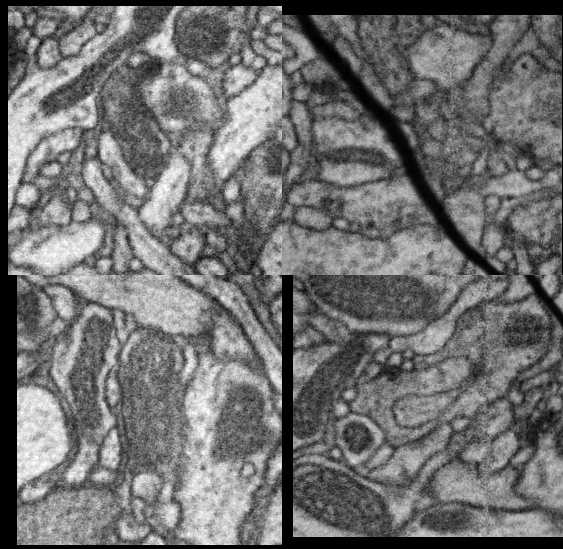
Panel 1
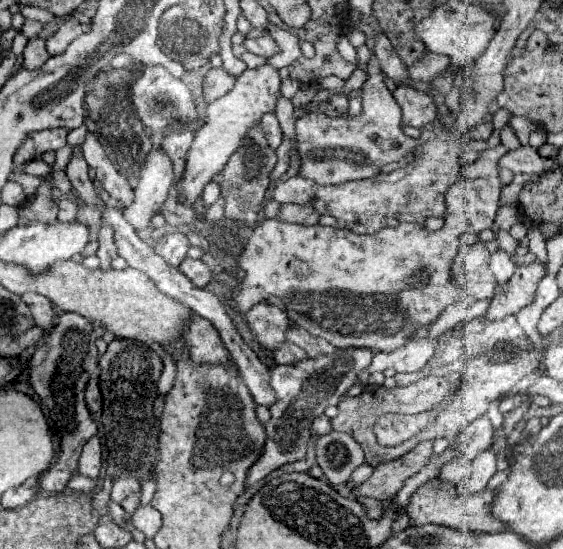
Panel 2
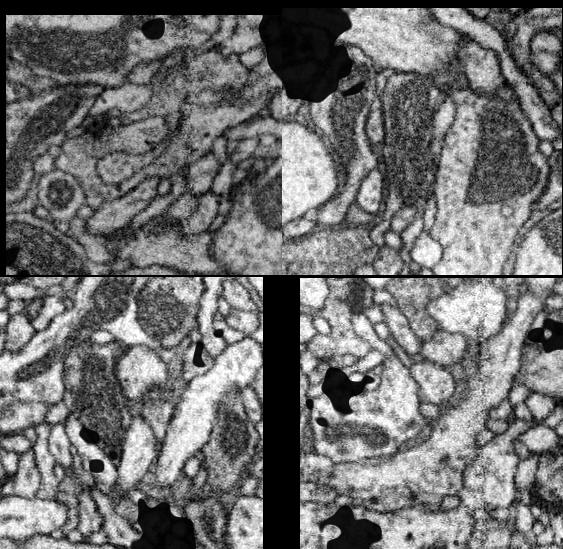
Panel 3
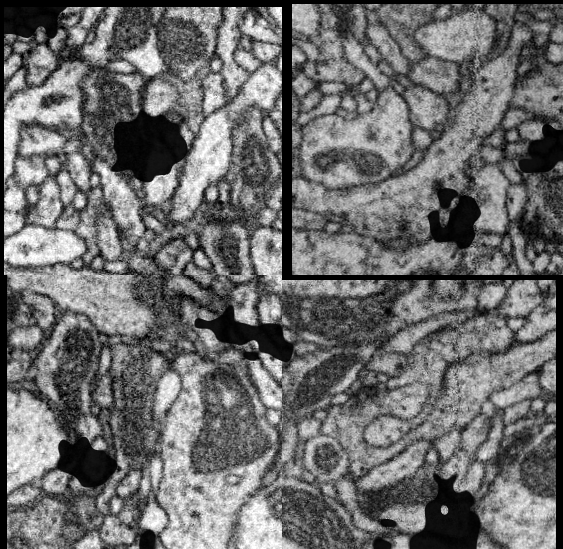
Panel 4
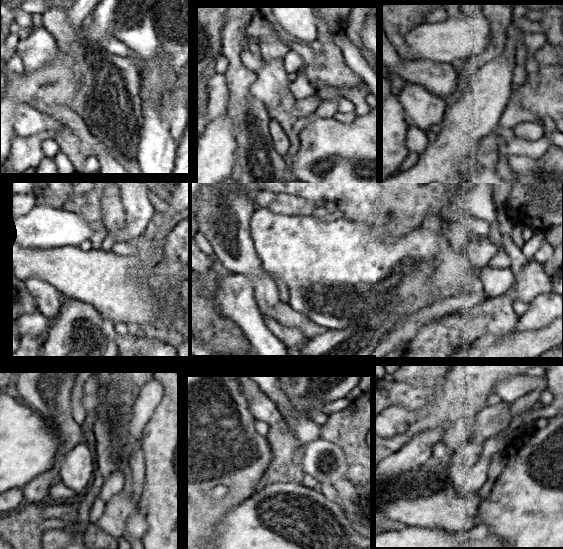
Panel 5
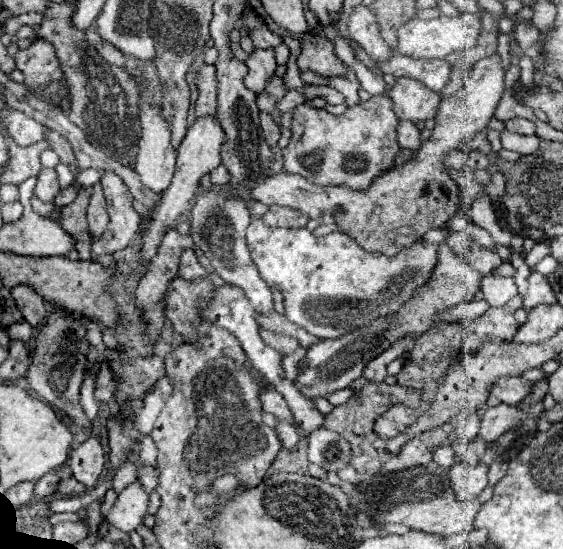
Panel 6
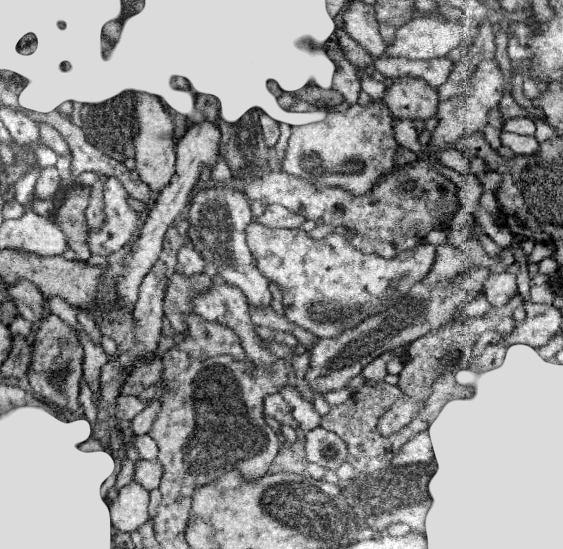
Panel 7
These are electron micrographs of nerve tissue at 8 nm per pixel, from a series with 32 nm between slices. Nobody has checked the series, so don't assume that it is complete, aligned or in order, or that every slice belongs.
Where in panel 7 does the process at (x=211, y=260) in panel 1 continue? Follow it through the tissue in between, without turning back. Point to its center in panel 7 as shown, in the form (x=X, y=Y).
(x=190, y=263)

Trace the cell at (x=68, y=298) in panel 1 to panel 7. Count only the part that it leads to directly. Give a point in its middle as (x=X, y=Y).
(x=27, y=298)

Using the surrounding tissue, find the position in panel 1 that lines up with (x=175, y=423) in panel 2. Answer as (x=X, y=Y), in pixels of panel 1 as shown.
(x=195, y=415)

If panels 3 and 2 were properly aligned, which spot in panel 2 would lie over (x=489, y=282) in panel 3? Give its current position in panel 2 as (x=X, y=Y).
(x=471, y=4)

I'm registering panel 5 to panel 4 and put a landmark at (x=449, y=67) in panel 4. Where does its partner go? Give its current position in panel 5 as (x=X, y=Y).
(x=446, y=68)

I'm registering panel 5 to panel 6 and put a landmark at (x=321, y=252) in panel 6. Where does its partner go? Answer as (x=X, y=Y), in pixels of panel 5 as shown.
(x=325, y=241)

